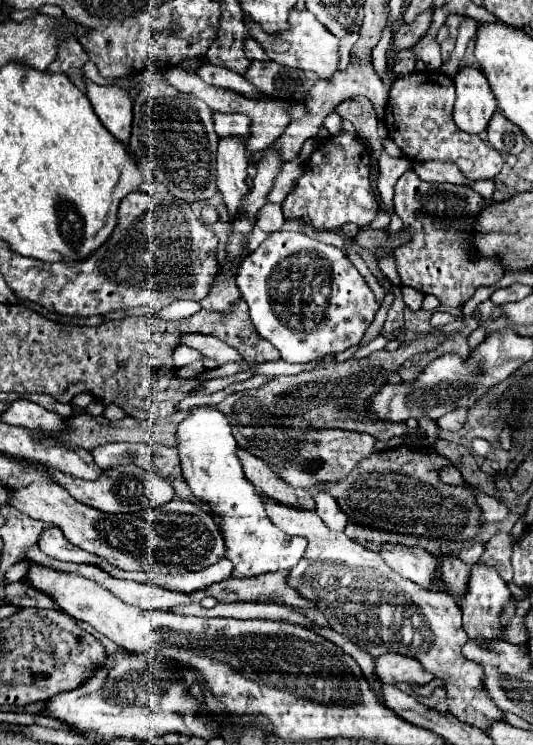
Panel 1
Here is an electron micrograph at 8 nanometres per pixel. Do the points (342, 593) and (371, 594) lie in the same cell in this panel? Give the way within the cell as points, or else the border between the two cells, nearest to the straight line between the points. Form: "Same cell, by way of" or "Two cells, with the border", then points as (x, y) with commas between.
Same cell, by way of (357, 596)

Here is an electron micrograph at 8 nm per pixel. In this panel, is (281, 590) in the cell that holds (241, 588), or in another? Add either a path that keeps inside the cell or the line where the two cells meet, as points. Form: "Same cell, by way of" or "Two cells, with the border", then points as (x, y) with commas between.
Same cell, by way of (262, 591)

